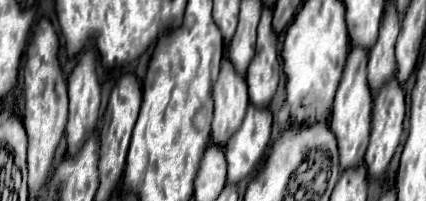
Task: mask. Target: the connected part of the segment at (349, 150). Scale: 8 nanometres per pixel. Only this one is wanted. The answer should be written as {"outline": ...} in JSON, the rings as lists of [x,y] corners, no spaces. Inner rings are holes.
{"outline":[[[352,48],[348,54],[348,62],[344,68],[342,82],[336,92],[332,118],[330,118],[330,130],[336,134],[338,150],[340,150],[340,168],[356,168],[364,164],[364,154],[368,148],[370,138],[370,116],[372,116],[372,94],[366,80],[366,64],[368,64],[368,52],[364,48]]]}

